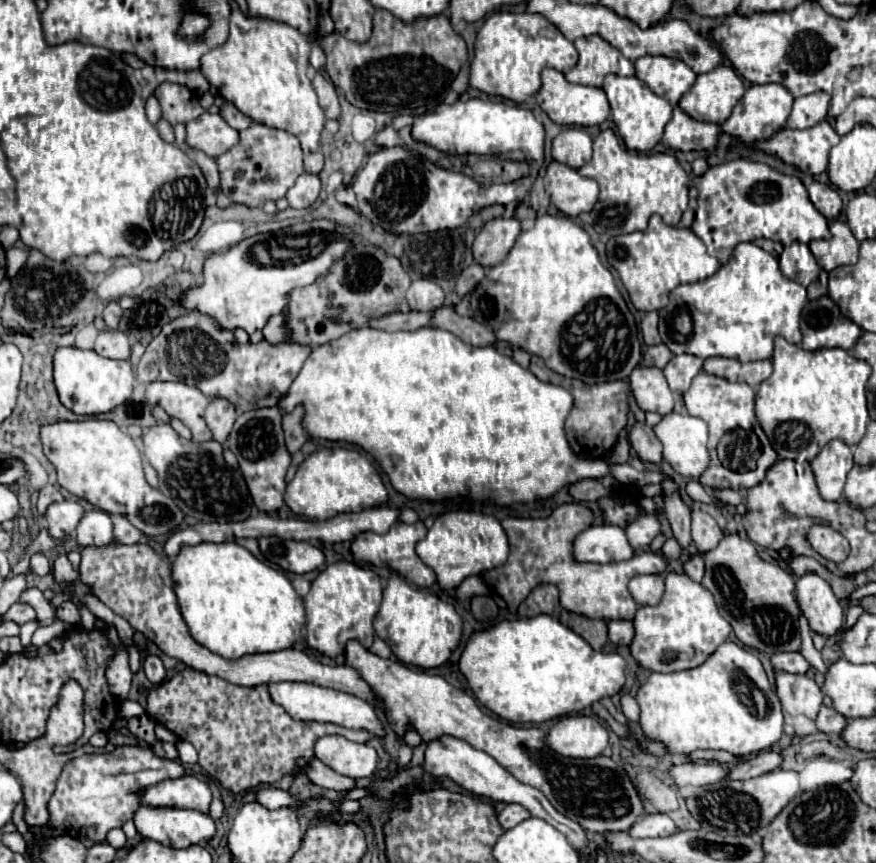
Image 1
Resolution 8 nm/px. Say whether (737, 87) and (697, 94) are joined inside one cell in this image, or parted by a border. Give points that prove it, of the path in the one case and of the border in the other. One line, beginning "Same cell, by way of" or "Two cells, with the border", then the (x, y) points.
Same cell, by way of (711, 94)

